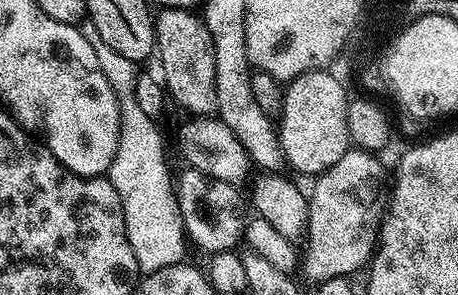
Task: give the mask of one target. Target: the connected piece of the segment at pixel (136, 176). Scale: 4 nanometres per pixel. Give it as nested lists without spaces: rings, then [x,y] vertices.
[[[90,20],[84,21],[81,29],[93,52],[97,52],[97,64],[101,64],[101,72],[105,72],[105,80],[109,80],[109,88],[113,88],[119,101],[119,139],[109,177],[113,188],[117,188],[117,196],[121,196],[125,232],[129,236],[129,244],[133,244],[133,256],[137,256],[137,264],[144,275],[176,266],[188,257],[189,244],[185,239],[173,174],[171,178],[167,158],[163,155],[163,134],[155,127],[158,126],[156,119],[145,116],[135,99],[140,67],[133,60],[121,56],[121,52],[113,52],[113,48],[101,40],[97,28],[93,28]]]

